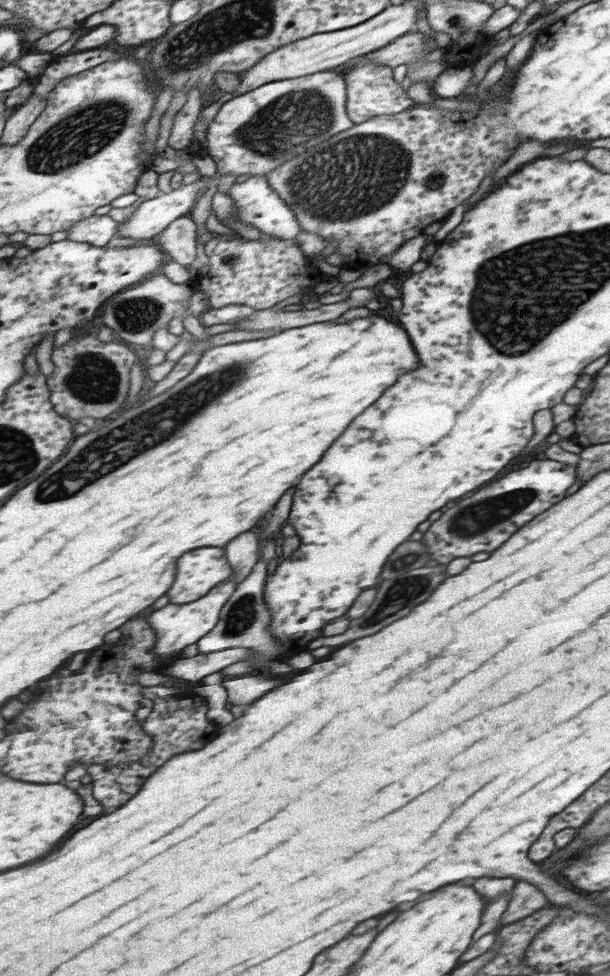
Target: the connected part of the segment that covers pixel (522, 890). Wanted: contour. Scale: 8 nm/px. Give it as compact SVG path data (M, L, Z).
M517 882L517 888L513 888L513 898L509 900L507 910L499 916L499 926L521 920L532 915L535 910L540 910L548 900L543 900L543 894L525 882Z

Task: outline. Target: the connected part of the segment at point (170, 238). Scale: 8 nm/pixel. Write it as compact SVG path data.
M189 216L174 220L157 243L179 264L191 266L197 260L197 224Z

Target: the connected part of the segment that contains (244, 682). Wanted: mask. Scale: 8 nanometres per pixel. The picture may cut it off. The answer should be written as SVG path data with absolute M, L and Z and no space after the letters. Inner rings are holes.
M247 676L247 678L235 678L235 680L225 682L225 686L229 690L229 702L233 706L253 704L259 698L263 698L267 692L271 692L283 684L285 684L285 680L267 678L267 676Z

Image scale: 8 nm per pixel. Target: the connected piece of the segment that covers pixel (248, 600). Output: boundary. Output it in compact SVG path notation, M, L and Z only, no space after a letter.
M261 560L257 566L253 567L251 574L237 585L237 591L233 593L232 598L225 603L225 607L221 611L219 624L207 636L197 642L201 652L207 654L217 652L217 650L247 646L247 648L257 648L257 650L269 652L271 656L279 654L279 646L275 644L275 640L271 638L271 634L267 630L267 626L271 624L271 620L269 620L271 614L267 612L267 606L263 600L267 574L269 574L269 568Z

